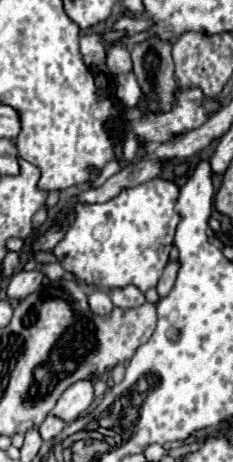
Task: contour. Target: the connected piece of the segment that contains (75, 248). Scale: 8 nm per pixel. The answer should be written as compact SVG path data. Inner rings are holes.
M154 178L136 188L128 188L120 192L118 198L106 204L76 206L76 220L68 228L64 240L54 248L54 254L68 272L76 274L80 282L92 288L108 292L110 288L122 288L122 286L134 284L142 292L146 292L148 288L154 288L158 284L164 272L164 266L168 264L168 252L172 248L172 238L180 222L180 214L174 210L176 196L178 196L176 182Z

